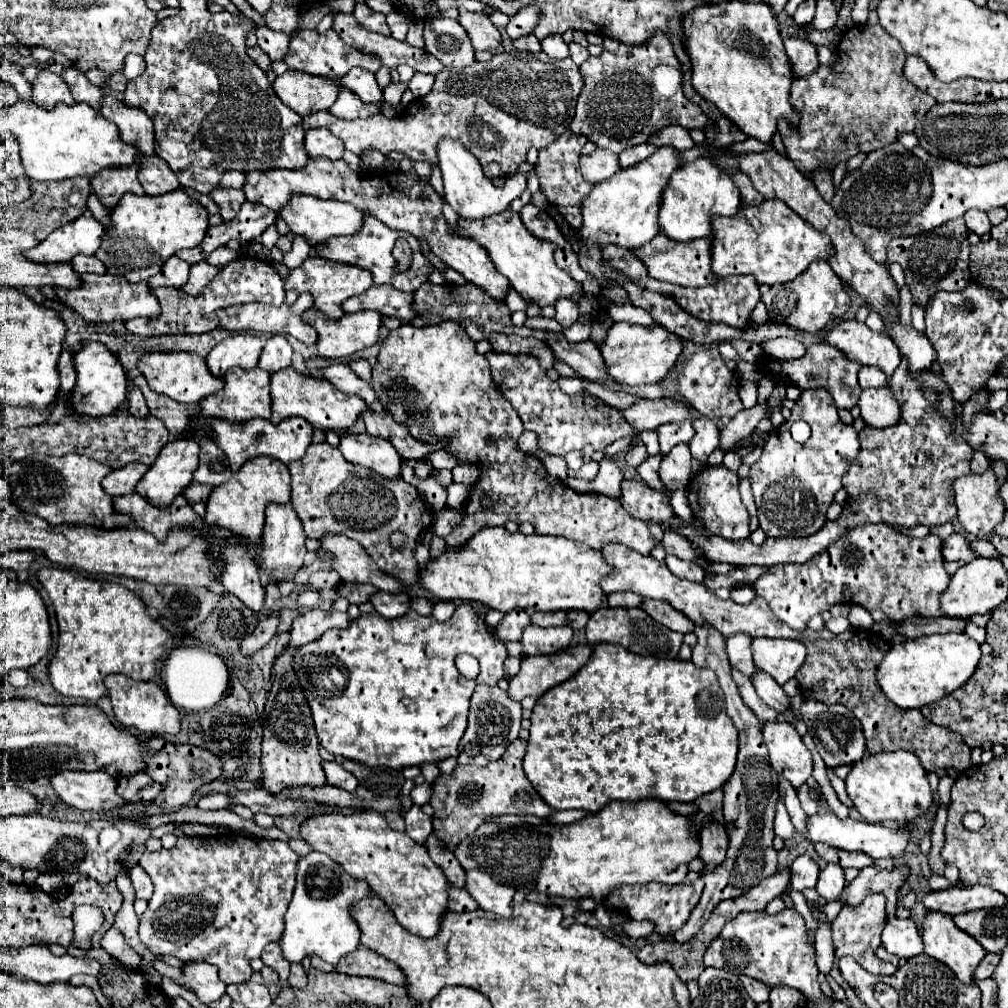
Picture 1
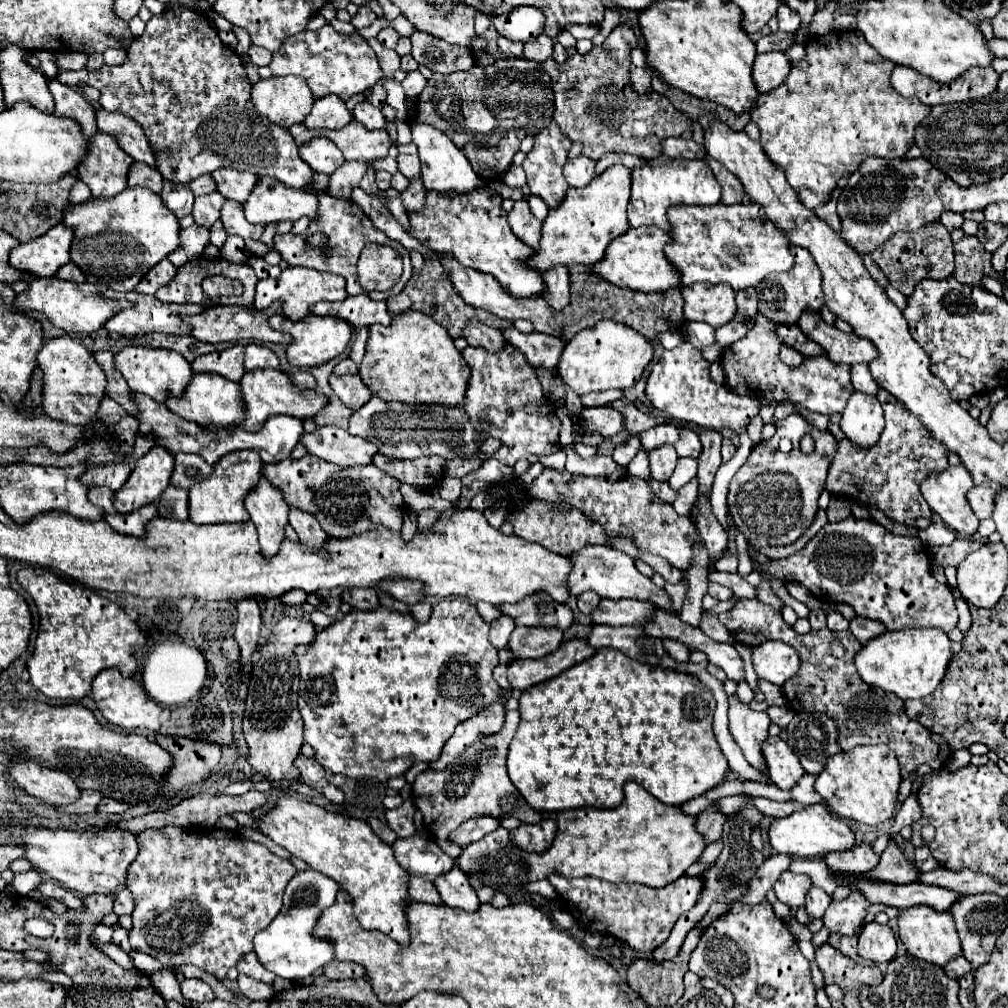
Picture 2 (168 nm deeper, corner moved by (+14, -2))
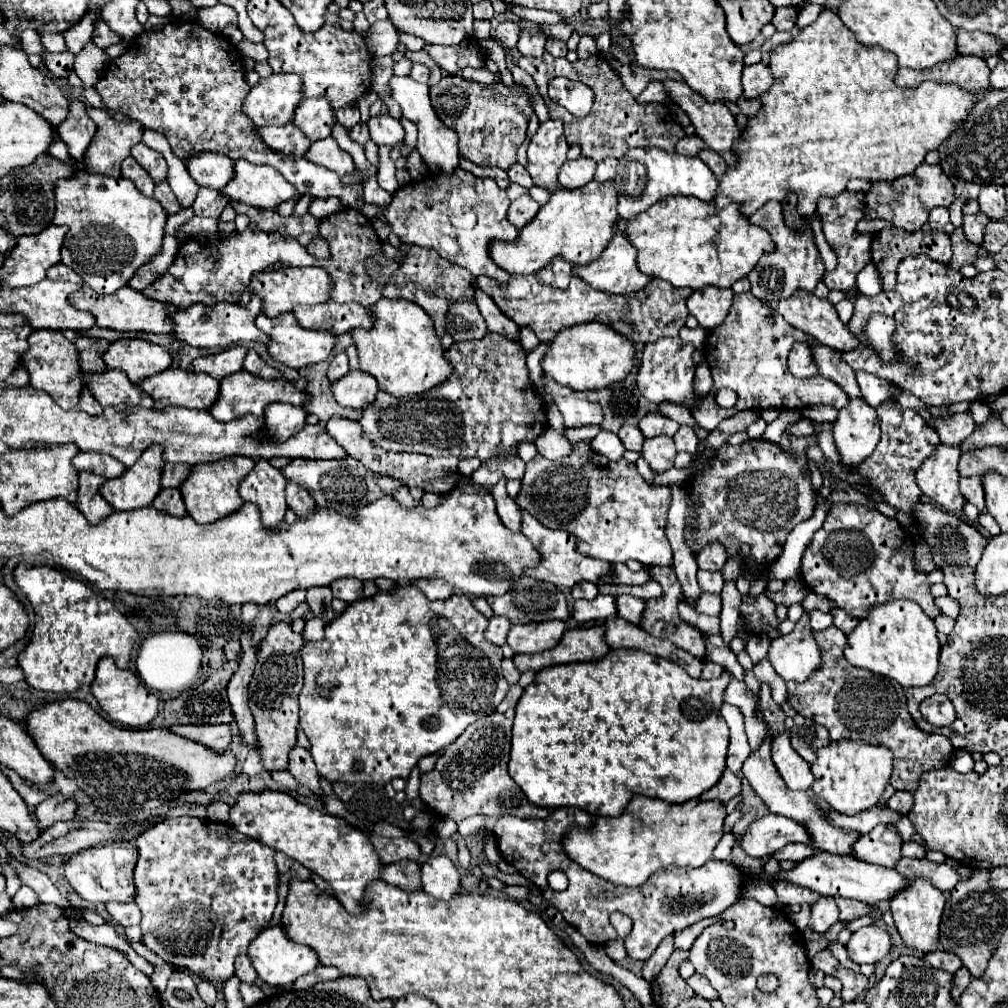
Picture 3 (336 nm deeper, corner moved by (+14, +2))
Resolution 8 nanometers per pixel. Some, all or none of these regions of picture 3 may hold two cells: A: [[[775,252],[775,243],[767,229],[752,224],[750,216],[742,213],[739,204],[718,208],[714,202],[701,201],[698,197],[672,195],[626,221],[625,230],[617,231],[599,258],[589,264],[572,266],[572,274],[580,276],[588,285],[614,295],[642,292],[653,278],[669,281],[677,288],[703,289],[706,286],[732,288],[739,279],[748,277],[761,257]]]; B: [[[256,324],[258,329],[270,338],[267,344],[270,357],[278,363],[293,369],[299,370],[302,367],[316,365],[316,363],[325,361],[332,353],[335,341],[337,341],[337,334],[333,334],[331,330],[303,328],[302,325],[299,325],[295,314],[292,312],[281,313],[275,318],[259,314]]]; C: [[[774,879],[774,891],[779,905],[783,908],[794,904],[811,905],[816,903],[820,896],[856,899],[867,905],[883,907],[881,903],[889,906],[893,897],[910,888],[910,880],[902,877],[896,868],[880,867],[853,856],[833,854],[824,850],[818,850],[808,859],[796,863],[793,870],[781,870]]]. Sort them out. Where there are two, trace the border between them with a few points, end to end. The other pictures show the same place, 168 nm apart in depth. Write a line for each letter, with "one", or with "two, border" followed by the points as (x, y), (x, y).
A: two, border (624, 232), (627, 239), (636, 249), (636, 264), (643, 272), (654, 277)
B: one
C: two, border (775, 880), (791, 880), (801, 886), (814, 890), (819, 896)

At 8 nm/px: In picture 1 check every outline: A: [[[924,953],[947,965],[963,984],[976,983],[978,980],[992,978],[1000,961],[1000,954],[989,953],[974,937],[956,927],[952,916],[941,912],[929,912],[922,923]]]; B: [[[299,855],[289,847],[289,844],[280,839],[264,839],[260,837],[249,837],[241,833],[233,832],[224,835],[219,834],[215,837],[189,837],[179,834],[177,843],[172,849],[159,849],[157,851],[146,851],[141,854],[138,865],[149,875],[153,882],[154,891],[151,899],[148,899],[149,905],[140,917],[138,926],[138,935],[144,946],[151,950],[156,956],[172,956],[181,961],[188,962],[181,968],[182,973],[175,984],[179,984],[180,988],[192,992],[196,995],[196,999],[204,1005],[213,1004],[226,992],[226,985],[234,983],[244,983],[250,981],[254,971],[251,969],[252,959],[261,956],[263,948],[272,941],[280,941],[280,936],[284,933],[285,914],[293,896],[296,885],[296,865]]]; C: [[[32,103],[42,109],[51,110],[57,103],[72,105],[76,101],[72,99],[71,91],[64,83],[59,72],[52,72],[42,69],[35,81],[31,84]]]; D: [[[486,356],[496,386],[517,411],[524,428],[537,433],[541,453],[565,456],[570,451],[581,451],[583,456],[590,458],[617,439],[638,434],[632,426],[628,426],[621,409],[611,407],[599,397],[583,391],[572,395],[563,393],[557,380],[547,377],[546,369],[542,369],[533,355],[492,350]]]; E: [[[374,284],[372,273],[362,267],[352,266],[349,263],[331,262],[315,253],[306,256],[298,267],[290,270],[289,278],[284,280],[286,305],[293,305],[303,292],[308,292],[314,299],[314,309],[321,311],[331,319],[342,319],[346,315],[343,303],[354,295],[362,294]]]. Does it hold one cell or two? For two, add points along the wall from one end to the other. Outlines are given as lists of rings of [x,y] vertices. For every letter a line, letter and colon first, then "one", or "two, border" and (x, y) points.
A: two, border (988, 952), (974, 970), (973, 976), (977, 980)
B: two, border (188, 962), (191, 959), (209, 962), (226, 984)
C: one
D: one
E: one

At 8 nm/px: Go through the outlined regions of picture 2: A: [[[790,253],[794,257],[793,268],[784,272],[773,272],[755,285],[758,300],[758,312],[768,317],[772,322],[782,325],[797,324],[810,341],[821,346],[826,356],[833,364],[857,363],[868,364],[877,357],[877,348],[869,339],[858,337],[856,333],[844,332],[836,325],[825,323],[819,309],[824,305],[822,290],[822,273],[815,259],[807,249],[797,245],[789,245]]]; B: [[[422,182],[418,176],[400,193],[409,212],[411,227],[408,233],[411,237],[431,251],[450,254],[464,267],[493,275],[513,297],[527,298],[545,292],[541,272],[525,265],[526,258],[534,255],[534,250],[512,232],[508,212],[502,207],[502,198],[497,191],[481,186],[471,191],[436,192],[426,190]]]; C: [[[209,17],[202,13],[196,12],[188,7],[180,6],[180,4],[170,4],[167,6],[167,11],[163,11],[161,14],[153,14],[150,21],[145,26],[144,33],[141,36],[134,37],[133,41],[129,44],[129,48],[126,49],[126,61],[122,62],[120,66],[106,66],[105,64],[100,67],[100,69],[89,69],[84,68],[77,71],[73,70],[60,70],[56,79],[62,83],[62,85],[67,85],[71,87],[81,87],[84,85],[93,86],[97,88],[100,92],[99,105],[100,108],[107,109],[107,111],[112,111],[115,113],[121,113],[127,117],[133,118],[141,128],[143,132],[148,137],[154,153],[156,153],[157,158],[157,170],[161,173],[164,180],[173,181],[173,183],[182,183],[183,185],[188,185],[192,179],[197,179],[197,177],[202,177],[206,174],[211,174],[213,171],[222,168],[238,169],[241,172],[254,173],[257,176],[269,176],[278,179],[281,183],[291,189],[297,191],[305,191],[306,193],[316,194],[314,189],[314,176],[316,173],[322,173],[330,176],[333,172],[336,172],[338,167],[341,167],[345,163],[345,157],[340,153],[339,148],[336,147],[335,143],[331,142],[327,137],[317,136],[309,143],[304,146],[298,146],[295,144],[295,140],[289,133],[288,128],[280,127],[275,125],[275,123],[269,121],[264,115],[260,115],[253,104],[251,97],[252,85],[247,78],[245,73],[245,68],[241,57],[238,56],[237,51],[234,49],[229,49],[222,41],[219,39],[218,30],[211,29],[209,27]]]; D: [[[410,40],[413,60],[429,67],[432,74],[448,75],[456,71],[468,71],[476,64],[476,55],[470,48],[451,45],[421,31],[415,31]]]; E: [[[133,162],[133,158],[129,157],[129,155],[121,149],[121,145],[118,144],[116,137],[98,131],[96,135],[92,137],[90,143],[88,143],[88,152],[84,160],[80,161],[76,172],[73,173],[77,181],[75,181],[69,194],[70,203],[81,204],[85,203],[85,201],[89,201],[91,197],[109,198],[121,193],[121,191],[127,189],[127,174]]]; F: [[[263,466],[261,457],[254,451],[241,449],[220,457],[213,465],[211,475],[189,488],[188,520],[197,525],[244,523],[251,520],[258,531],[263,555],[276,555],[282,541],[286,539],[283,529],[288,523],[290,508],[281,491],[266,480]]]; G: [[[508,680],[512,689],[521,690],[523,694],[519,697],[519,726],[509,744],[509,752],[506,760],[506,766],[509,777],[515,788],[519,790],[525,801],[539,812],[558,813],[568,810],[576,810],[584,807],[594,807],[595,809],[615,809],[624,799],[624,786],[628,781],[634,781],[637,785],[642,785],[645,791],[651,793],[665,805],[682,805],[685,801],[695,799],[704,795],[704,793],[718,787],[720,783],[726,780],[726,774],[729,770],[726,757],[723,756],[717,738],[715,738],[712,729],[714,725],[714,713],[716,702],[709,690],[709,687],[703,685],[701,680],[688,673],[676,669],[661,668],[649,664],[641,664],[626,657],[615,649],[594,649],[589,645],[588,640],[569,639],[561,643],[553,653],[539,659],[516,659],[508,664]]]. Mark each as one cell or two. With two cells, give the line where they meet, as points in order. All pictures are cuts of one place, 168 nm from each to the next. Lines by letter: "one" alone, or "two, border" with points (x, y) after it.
A: two, border (818, 310), (805, 310), (796, 321), (797, 323)
B: two, border (427, 190), (424, 196), (424, 205), (419, 210), (411, 210), (409, 212)
C: two, border (298, 146), (297, 149), (300, 157), (316, 172)
D: one
E: two, border (77, 171), (77, 175), (86, 184), (92, 196)
F: two, border (262, 474), (243, 500), (250, 519)
G: two, border (598, 650), (581, 662), (573, 664), (558, 674), (521, 691)

